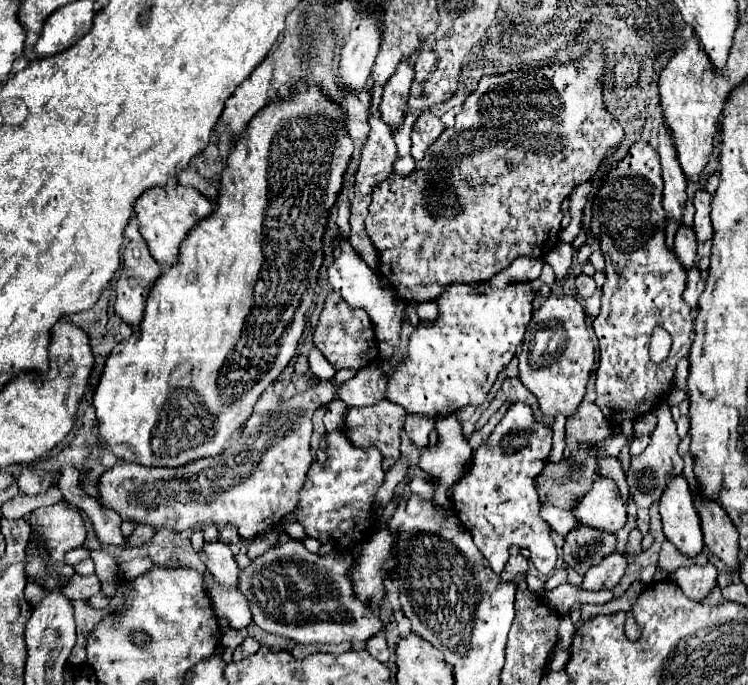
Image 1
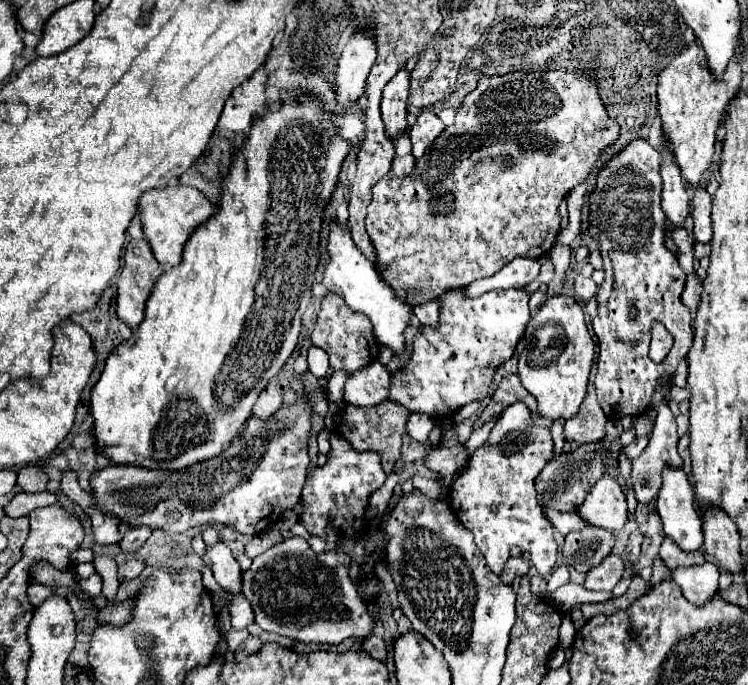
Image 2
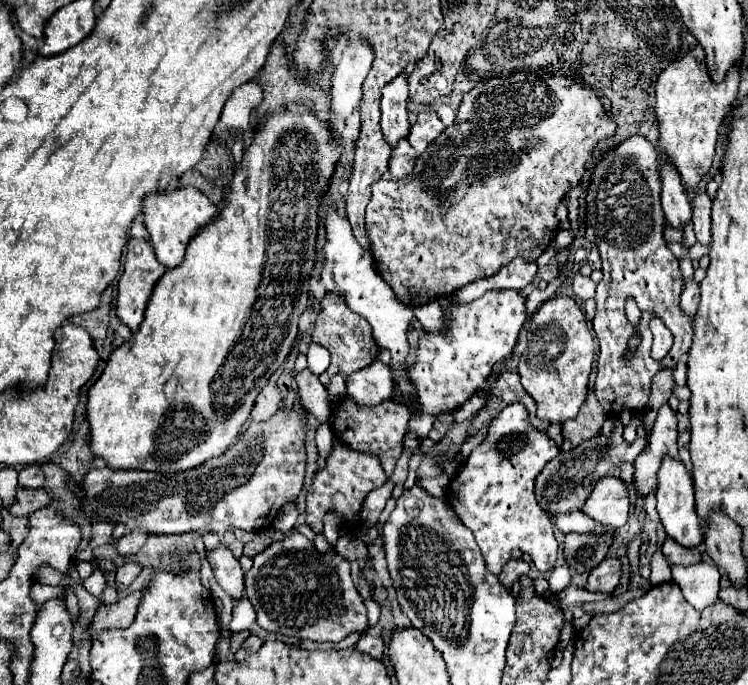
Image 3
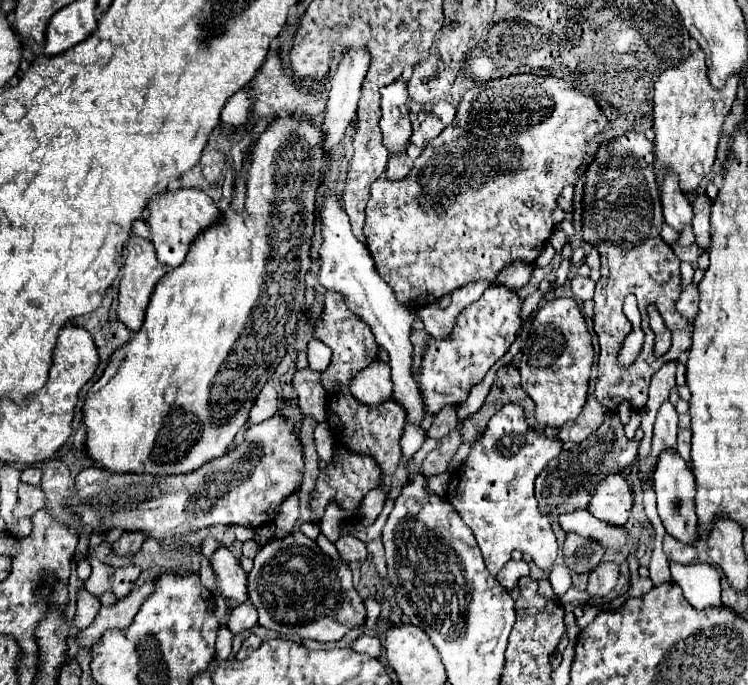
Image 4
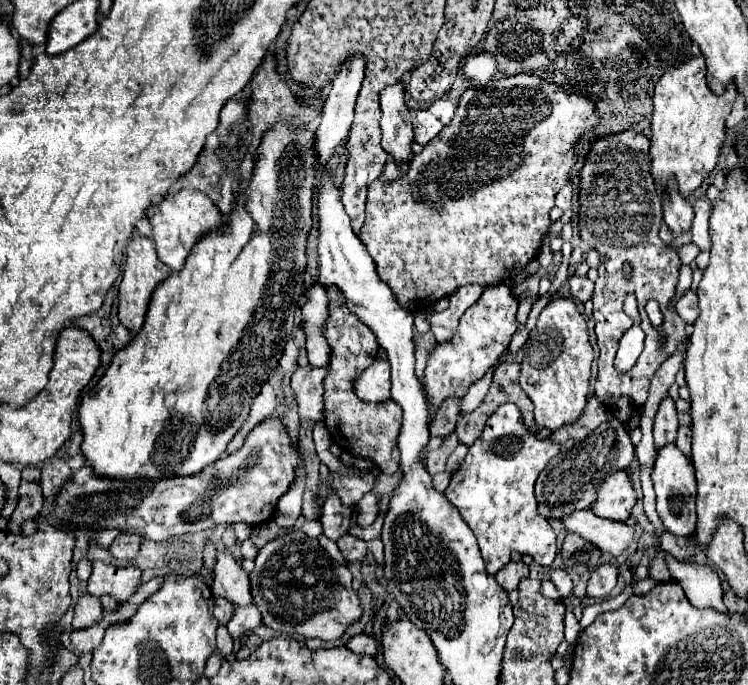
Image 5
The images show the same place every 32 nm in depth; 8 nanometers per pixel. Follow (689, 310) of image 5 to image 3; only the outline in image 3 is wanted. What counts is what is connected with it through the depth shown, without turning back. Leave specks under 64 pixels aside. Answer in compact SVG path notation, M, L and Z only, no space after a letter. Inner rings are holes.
M688 278L686 280L686 286L684 286L684 292L680 296L680 306L690 314L694 316L696 310L698 310L698 302L700 302L700 284L694 282L694 278Z

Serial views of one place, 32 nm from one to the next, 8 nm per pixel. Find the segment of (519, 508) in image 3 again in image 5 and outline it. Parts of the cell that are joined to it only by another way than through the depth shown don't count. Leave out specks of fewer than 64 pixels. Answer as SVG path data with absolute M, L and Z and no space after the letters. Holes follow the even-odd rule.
M504 404L488 418L482 436L470 446L466 462L452 474L444 494L474 532L488 574L496 574L506 566L514 550L530 554L542 568L552 566L556 558L556 536L548 520L538 514L534 482L558 452L558 442L550 438L540 440L526 430L522 412L516 404Z

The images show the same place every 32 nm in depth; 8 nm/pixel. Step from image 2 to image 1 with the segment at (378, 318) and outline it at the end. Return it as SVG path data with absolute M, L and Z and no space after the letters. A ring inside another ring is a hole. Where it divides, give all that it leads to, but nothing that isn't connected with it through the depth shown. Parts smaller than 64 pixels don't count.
M336 240L336 248L338 250L334 252L334 262L328 268L328 286L334 292L338 292L352 308L364 308L368 312L378 340L396 346L400 342L400 328L402 328L406 306L396 304L396 300L392 298L392 290L380 286L376 272L368 268L368 264L354 252L348 240Z

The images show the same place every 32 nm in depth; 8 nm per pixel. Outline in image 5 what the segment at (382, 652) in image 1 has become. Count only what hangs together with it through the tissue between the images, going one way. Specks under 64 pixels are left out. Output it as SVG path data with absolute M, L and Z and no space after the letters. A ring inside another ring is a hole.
M358 634L348 642L348 648L356 654L368 654L368 656L376 656L378 654L378 640L366 634Z

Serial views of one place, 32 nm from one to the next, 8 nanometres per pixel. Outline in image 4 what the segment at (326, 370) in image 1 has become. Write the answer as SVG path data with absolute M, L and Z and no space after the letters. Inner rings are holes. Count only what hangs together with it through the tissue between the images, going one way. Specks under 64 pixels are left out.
M312 338L308 342L308 366L316 372L324 372L330 364L330 348L320 344L320 340Z

